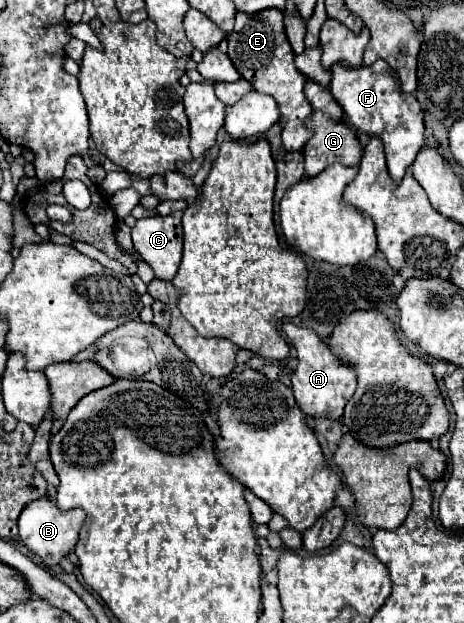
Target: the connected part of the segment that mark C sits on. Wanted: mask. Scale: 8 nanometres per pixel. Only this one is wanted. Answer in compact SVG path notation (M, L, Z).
M175 211L167 217L149 217L149 219L139 219L133 227L133 247L141 255L143 261L147 261L155 277L171 281L175 277L175 271L179 269L181 263L181 245L183 245L183 229L181 229L181 215L183 211Z

